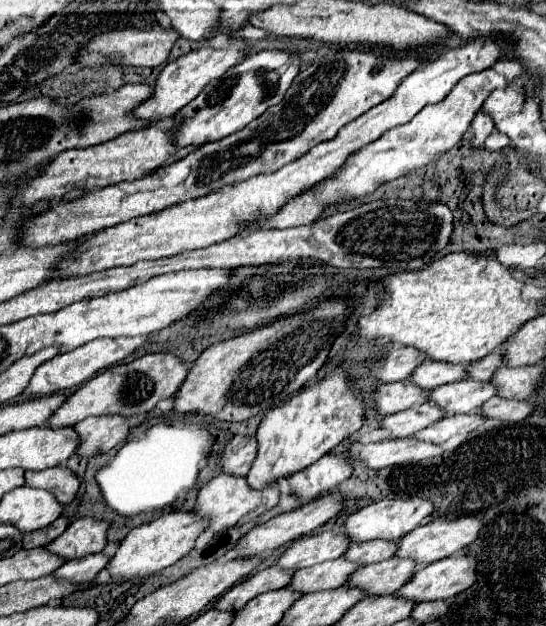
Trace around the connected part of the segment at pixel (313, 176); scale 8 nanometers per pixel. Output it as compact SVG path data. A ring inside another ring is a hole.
M495 36L473 38L459 48L451 48L439 54L423 68L409 74L399 84L397 92L391 98L373 106L363 116L351 120L347 126L339 130L335 138L317 144L295 162L283 166L273 174L259 174L255 178L251 176L249 180L241 180L231 186L219 188L219 192L211 192L207 196L201 196L199 200L187 200L183 204L163 208L161 212L155 212L151 216L143 216L139 220L129 220L119 226L101 230L89 236L87 240L83 240L83 244L75 254L63 258L61 268L57 268L53 276L55 278L73 276L73 274L83 276L91 272L117 268L117 266L131 266L139 260L159 260L165 256L175 256L179 252L207 248L215 242L229 240L235 234L239 234L249 222L255 222L261 216L273 216L275 212L279 212L279 208L283 208L289 200L293 200L301 192L307 192L315 188L321 180L331 178L331 174L335 174L353 152L375 142L387 130L409 122L423 106L441 102L463 76L491 68L501 56L503 56L503 48L499 46Z

